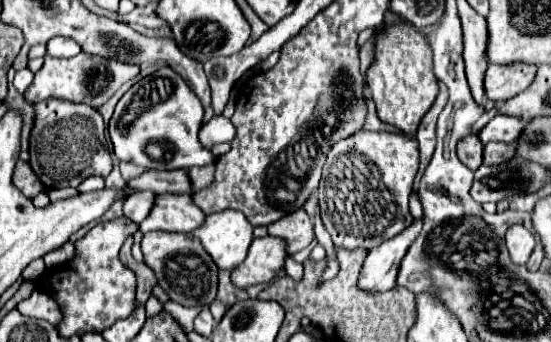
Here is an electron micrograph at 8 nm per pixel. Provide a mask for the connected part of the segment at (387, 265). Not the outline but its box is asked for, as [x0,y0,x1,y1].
[358,218,424,290]

